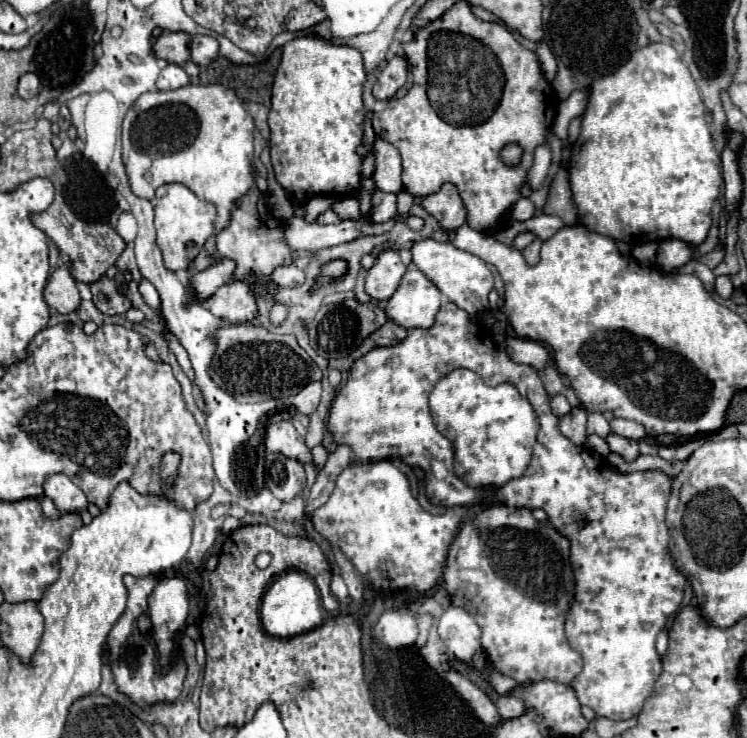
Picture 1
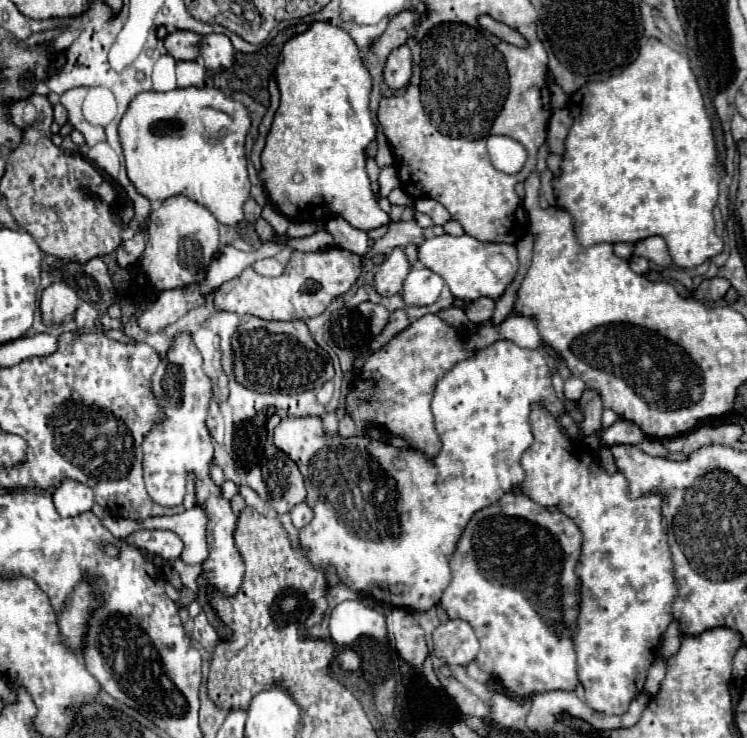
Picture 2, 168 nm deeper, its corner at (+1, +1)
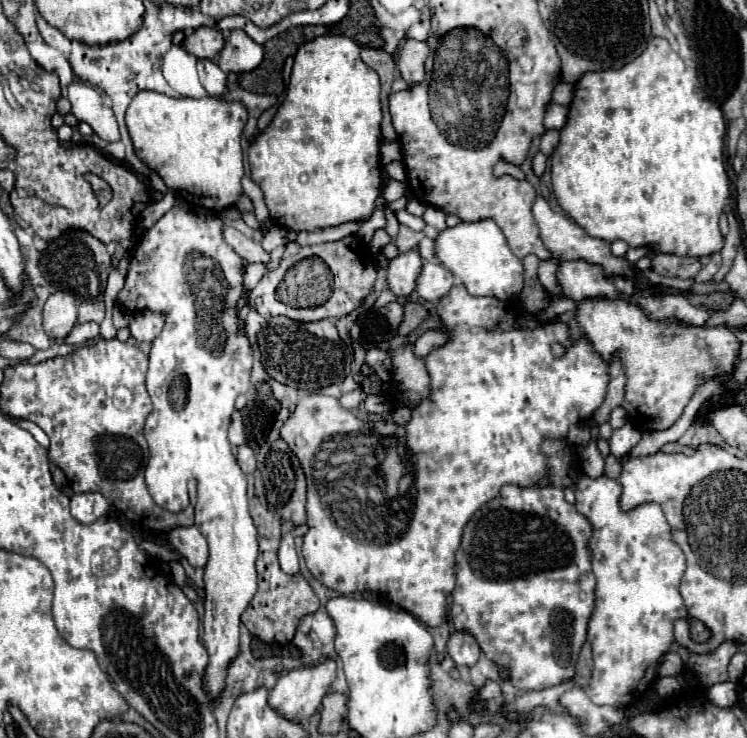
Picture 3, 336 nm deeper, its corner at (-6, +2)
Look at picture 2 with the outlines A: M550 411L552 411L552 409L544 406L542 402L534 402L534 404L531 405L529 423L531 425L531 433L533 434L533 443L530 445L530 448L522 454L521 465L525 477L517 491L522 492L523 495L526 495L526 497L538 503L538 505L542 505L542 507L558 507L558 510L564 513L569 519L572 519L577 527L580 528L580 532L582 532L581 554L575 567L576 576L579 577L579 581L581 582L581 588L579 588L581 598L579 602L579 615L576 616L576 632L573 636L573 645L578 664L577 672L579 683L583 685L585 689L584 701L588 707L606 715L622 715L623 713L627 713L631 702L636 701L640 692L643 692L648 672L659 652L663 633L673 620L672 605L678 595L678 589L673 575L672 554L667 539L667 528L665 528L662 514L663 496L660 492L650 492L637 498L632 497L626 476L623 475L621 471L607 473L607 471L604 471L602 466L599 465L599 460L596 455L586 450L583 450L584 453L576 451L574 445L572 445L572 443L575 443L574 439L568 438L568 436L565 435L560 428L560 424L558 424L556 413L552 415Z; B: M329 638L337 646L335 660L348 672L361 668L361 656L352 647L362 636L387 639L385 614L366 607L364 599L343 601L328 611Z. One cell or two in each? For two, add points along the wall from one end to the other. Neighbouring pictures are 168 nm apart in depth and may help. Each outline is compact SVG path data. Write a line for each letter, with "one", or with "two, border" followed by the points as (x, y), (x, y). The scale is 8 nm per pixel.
A: one
B: one

